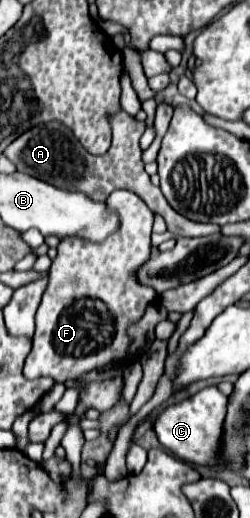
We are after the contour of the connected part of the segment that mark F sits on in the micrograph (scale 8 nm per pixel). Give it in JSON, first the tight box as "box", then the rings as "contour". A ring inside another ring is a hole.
{"box":[24,190,158,382],"contour":[[[114,190],[108,196],[106,206],[118,214],[120,224],[116,232],[112,232],[102,242],[90,242],[80,236],[68,236],[62,238],[58,246],[58,256],[50,266],[48,284],[40,308],[36,312],[36,334],[34,334],[32,350],[24,364],[26,378],[48,376],[56,382],[78,380],[80,376],[92,370],[104,368],[112,360],[124,360],[132,344],[132,338],[128,336],[128,326],[138,322],[144,316],[146,308],[158,302],[156,290],[140,284],[140,280],[136,278],[140,264],[146,264],[150,258],[150,248],[152,248],[150,234],[152,234],[154,214],[144,204],[144,200],[140,200],[136,194],[128,190]]]}

